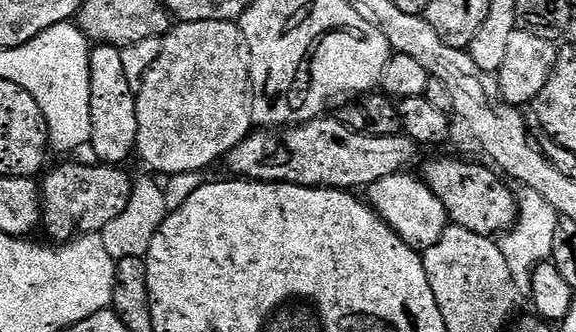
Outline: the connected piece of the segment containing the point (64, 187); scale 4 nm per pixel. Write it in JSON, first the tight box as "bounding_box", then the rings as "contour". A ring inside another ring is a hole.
{"bounding_box":[41,164,132,242],"contour":[[[90,164],[59,165],[42,178],[41,229],[51,236],[48,238],[52,242],[74,241],[84,233],[102,234],[105,226],[113,223],[113,219],[125,211],[125,203],[129,203],[132,174],[127,174],[123,167]]]}

